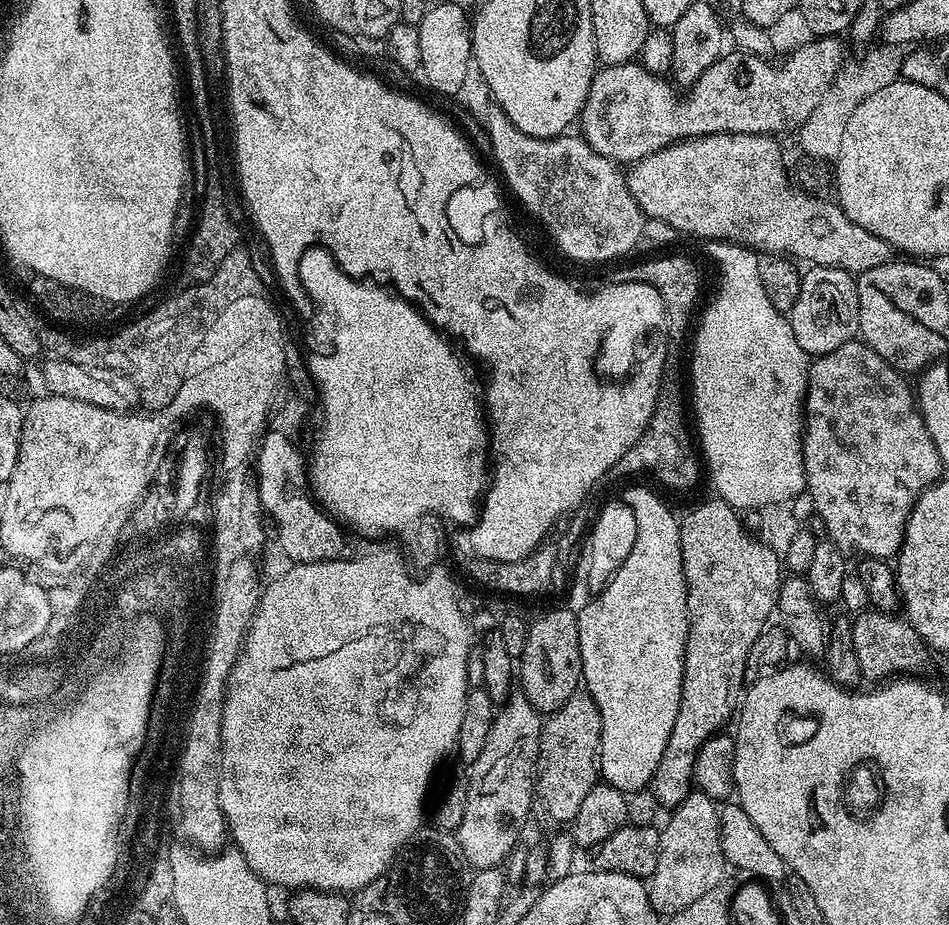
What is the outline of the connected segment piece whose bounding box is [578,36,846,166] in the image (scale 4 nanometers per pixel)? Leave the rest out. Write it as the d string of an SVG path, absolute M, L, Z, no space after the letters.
M840 36L813 38L808 44L798 45L775 62L769 62L749 52L728 50L721 54L701 74L698 82L694 82L683 94L664 76L654 75L639 62L601 67L590 82L586 102L578 117L579 135L583 136L584 141L594 150L598 150L598 154L602 154L604 158L610 158L621 166L631 166L637 160L667 148L670 144L697 136L709 136L719 132L759 136L781 134L780 132L795 133L804 127L804 123L822 104L840 68L846 63L842 41Z

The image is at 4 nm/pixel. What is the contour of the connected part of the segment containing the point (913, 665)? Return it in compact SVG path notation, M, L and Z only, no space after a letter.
M865 610L852 621L852 639L856 642L857 651L860 654L860 661L866 662L869 672L877 676L878 681L884 682L889 678L904 678L909 674L920 674L928 664L930 649L924 643L924 639L910 626L903 615L891 612L879 612L877 610Z

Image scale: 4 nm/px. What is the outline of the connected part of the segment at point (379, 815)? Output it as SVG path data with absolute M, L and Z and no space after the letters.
M372 548L361 556L314 562L312 580L318 580L318 584L280 584L273 579L269 588L267 585L260 593L240 656L228 676L220 743L220 809L227 835L231 843L232 840L236 843L233 844L235 851L243 854L250 870L269 886L277 884L287 890L317 888L320 892L356 894L372 884L421 831L420 819L424 816L424 799L428 796L432 775L443 762L444 755L456 747L458 726L462 726L462 710L470 691L466 682L466 658L474 647L474 632L466 612L464 616L460 609L456 584L448 577L449 569L429 568L423 573L424 580L419 580L412 576L413 569L405 553L396 548Z

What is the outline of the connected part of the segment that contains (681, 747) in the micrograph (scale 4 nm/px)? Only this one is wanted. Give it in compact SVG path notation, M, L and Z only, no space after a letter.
M711 498L705 504L689 510L680 520L680 541L682 562L688 591L688 641L684 651L684 677L682 678L682 702L678 706L678 718L674 718L674 730L670 730L670 742L654 778L650 791L663 808L677 808L694 790L694 758L698 750L721 731L728 719L737 715L742 693L746 688L744 676L748 672L750 646L769 627L772 614L777 611L782 581L782 556L770 550L768 544L760 541L759 535L744 529L741 513L719 498Z

